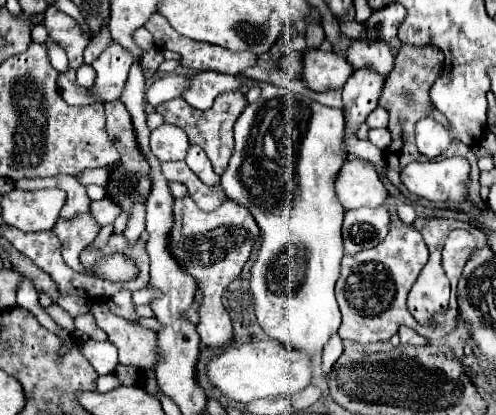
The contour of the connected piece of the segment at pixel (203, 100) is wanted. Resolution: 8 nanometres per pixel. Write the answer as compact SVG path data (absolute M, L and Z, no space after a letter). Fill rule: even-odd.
M199 72L193 76L191 88L183 92L183 98L197 110L209 110L215 98L223 92L247 92L249 86L245 80L247 78L243 76L229 76L221 72Z

